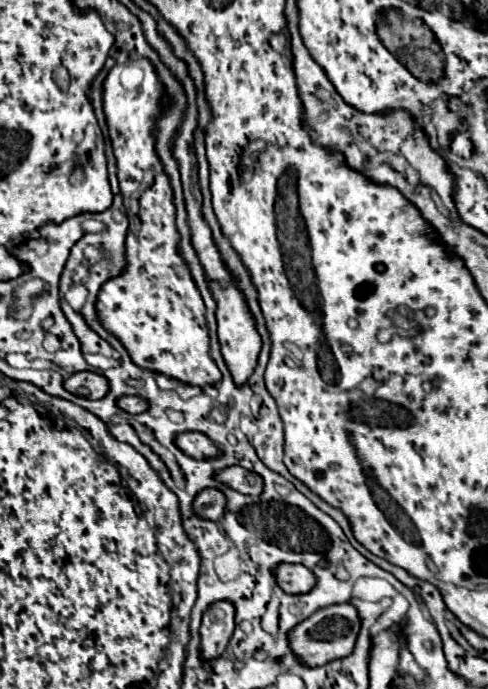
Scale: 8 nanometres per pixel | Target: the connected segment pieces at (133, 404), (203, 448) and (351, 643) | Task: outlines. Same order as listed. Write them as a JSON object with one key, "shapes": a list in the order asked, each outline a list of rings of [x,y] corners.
{"shapes":[[[[123,396],[117,400],[117,404],[129,414],[141,414],[149,408],[149,402],[145,398],[139,398],[139,396]]],[[[183,432],[177,436],[175,444],[191,458],[197,460],[209,460],[215,456],[221,456],[221,450],[201,432]]],[[[349,602],[333,604],[333,606],[317,610],[305,622],[301,622],[301,626],[297,626],[297,630],[293,630],[293,634],[289,634],[289,642],[291,642],[291,650],[305,664],[323,666],[331,660],[339,660],[339,658],[349,656],[355,648],[359,630],[361,630],[361,616],[359,616],[357,608]]]]}

